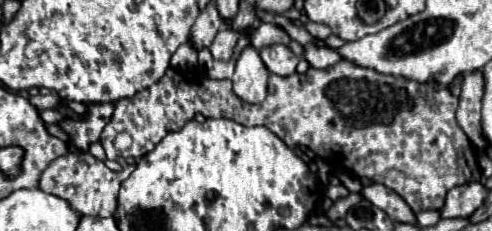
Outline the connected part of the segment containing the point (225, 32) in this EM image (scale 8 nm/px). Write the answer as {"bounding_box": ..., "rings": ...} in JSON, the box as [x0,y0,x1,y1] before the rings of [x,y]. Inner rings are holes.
{"bounding_box":[210,26,240,62],"rings":[[[222,26],[222,28],[220,28],[220,32],[216,34],[216,38],[214,38],[212,46],[210,46],[210,52],[212,52],[214,60],[228,62],[228,60],[232,58],[232,54],[234,54],[234,46],[236,46],[238,38],[240,38],[240,32],[236,32],[236,30],[232,30],[232,28]]]}

